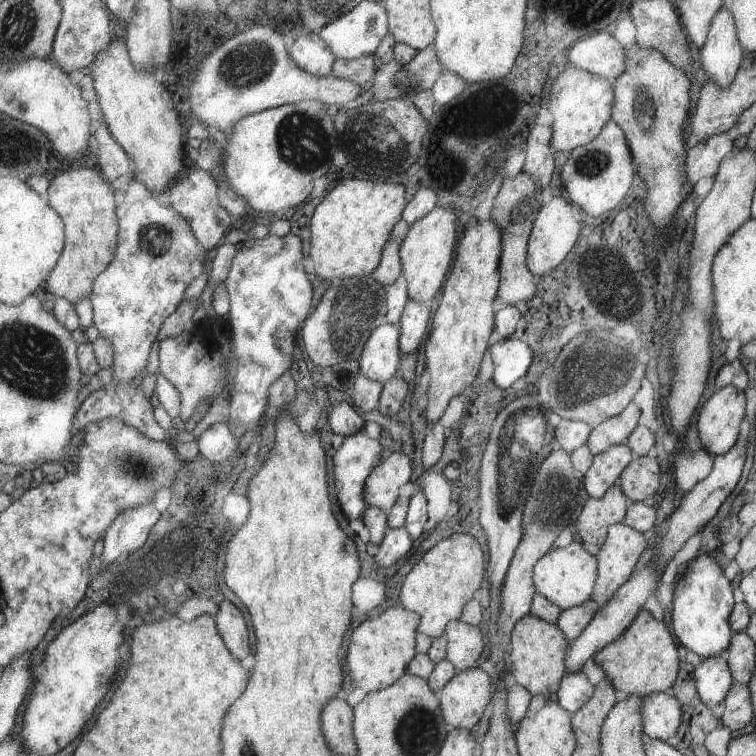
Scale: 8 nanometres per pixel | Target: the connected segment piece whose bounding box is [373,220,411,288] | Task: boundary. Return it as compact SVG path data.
M401 220L401 222L395 226L395 230L393 230L393 234L391 234L391 240L389 240L389 244L385 246L385 250L383 250L383 254L381 254L383 260L381 260L379 268L375 270L373 278L379 280L385 288L387 288L387 286L393 286L393 284L405 274L405 270L403 270L403 260L401 260L401 246L403 246L409 230L411 230L411 224L409 224L407 220Z

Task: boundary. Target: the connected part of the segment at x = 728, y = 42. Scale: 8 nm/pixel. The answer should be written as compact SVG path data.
M723 6L717 12L717 18L713 18L713 26L709 26L709 38L705 46L699 50L697 66L709 82L715 82L723 90L735 80L743 58L743 46L739 44L739 38L735 38L735 28L733 14Z

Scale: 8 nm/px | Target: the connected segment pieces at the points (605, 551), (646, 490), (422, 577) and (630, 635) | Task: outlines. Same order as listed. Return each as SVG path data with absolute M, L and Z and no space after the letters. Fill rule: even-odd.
M623 524L609 526L605 542L601 544L601 548L595 550L597 582L591 602L595 602L599 608L605 606L613 598L613 594L625 584L631 572L635 572L633 566L643 550L645 538L641 536L641 532Z
M637 458L637 462L631 462L617 486L623 490L623 494L635 504L637 500L643 500L645 496L655 496L655 490L659 486L659 466L657 466L657 458Z
M455 534L447 540L441 540L431 548L421 562L413 564L413 570L407 574L405 586L401 586L399 600L403 608L421 614L419 632L431 638L443 638L451 622L461 620L465 606L479 596L483 580L487 580L487 556L471 534Z
M643 608L639 610L631 626L621 634L621 638L599 650L593 662L599 664L599 668L613 682L613 686L617 686L617 690L623 692L627 698L629 696L645 698L649 694L663 694L675 684L679 672L677 646L673 642L671 632L663 626L661 620L657 620L649 610Z

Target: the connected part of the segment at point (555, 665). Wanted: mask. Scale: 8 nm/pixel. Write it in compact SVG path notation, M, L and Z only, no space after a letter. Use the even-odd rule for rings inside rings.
M535 594L531 614L521 618L517 626L513 626L513 650L511 650L511 684L525 688L531 698L539 694L555 694L561 686L565 670L565 656L569 650L569 640L563 630L555 624L561 614L561 608L551 604L545 596Z

